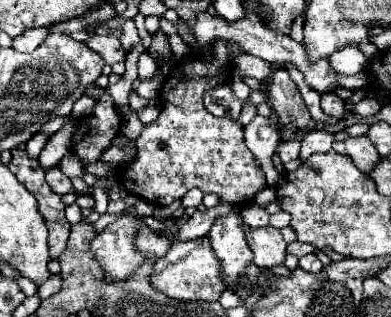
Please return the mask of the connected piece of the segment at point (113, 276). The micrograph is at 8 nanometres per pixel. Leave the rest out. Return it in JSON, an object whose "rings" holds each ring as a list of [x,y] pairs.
{"rings":[[[125,212],[117,222],[109,224],[91,240],[91,254],[105,270],[105,282],[121,282],[133,276],[147,260],[137,248],[135,240],[139,228],[145,226],[141,216]]]}

